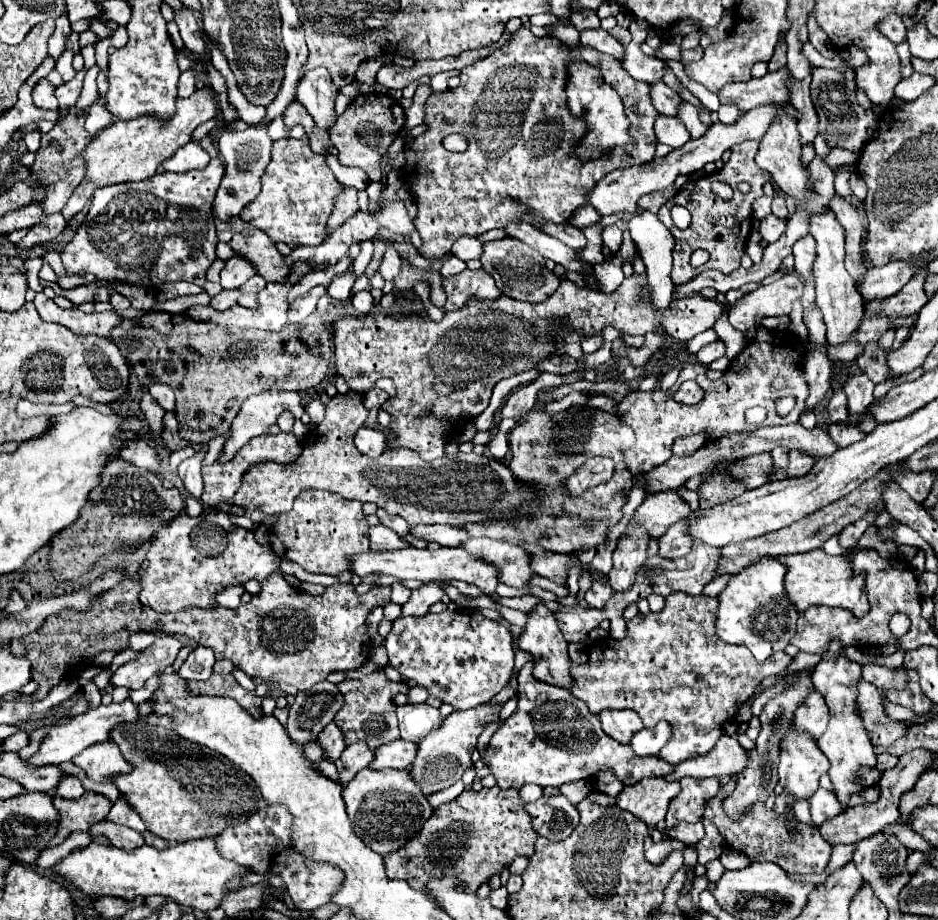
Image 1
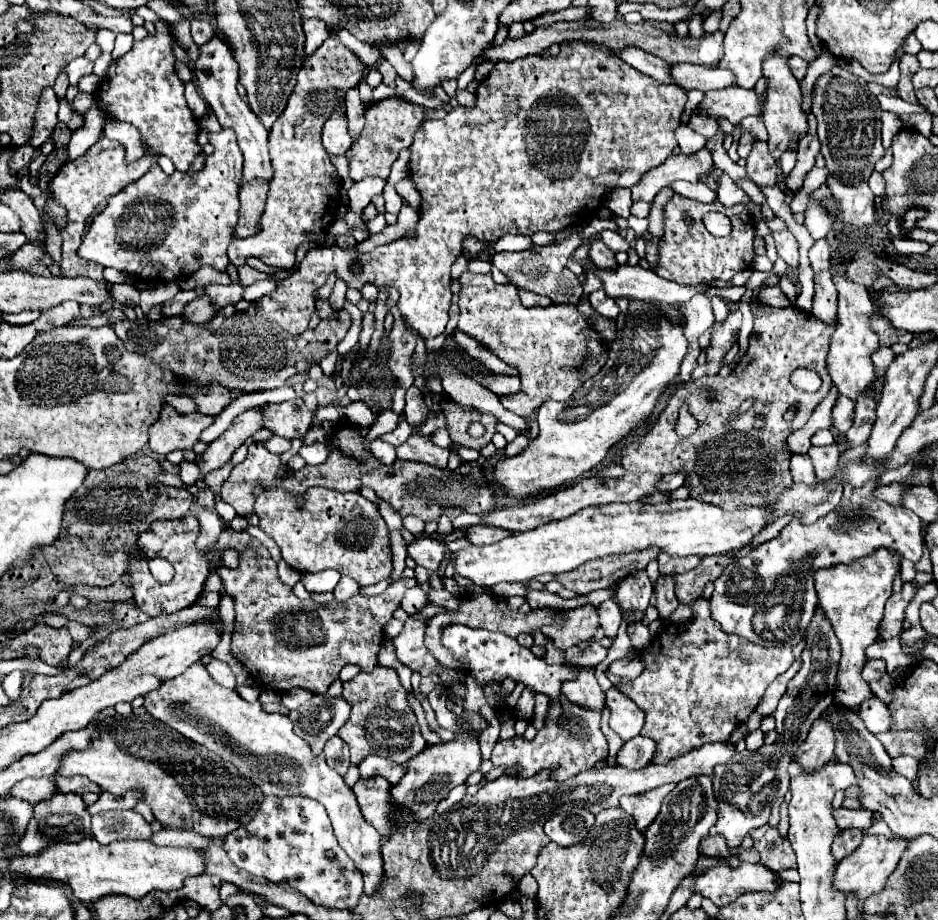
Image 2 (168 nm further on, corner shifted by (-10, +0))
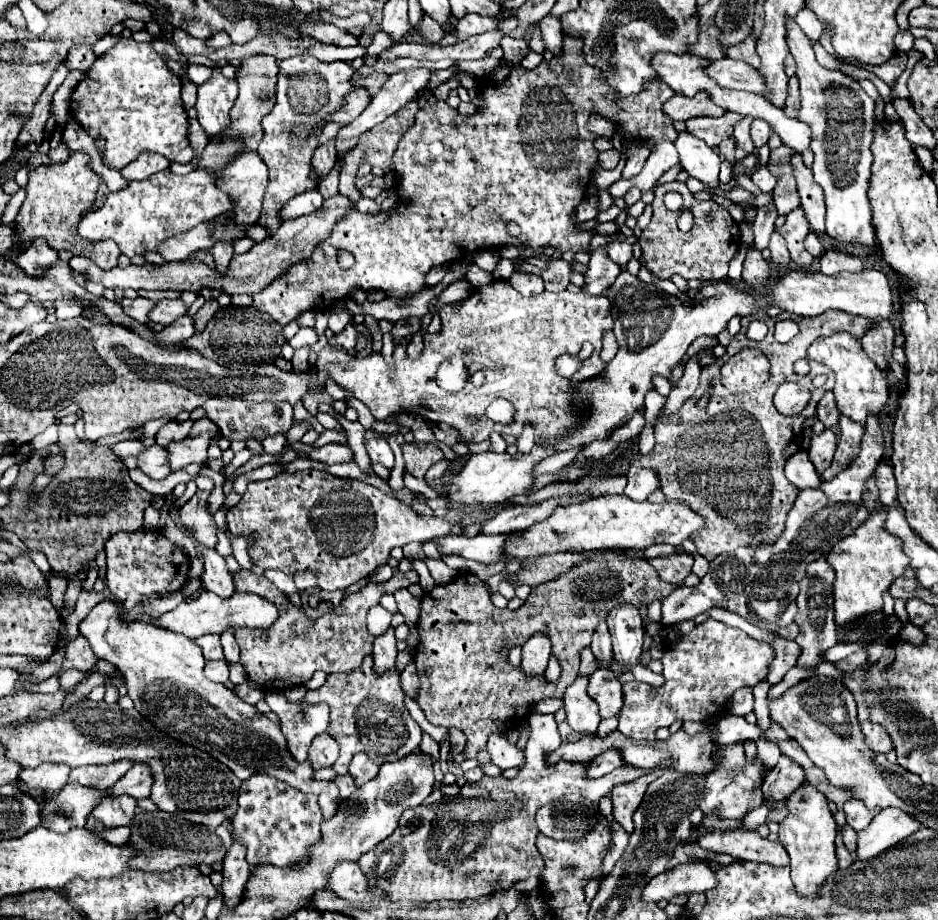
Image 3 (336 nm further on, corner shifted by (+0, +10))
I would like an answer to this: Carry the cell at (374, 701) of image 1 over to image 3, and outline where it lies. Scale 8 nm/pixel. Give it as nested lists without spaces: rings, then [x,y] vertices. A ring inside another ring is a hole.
[[[368,656],[360,670],[346,674],[328,674],[326,682],[306,692],[306,704],[328,704],[330,706],[330,736],[340,744],[340,756],[334,762],[336,774],[346,774],[348,764],[356,752],[364,752],[378,766],[386,762],[396,762],[398,758],[406,758],[406,754],[414,754],[422,740],[422,728],[412,720],[404,706],[404,692],[400,688],[398,672],[392,668],[382,676],[374,674],[372,656]]]

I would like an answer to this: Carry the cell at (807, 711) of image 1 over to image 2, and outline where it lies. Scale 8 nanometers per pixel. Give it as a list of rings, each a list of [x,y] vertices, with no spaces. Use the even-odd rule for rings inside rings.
[[[818,716],[818,720],[814,720],[808,732],[808,738],[796,750],[794,760],[806,770],[816,770],[834,758],[834,748],[836,736],[832,732],[832,724],[824,720],[824,716]]]

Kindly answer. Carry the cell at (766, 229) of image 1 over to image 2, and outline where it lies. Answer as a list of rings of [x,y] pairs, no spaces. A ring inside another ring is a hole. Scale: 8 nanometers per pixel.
[[[788,230],[772,232],[772,238],[774,238],[774,242],[776,242],[778,256],[780,256],[788,266],[798,268],[798,242],[796,242],[796,238],[792,236],[792,232],[788,232]]]

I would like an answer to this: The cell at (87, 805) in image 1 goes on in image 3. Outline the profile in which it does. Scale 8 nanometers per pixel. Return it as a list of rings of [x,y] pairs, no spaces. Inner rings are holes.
[[[134,764],[114,786],[114,796],[120,796],[120,794],[128,794],[136,800],[140,798],[148,798],[150,796],[150,788],[152,788],[152,774],[150,774],[150,768],[148,766],[142,766],[142,764]]]

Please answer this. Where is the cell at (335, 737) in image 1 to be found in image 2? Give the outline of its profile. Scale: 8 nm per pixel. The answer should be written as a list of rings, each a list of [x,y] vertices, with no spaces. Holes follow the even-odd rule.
[[[332,736],[328,740],[328,744],[324,746],[324,754],[326,754],[328,766],[334,768],[340,776],[344,776],[346,770],[348,770],[348,766],[350,766],[348,744],[344,744],[344,740],[340,740],[340,736]]]

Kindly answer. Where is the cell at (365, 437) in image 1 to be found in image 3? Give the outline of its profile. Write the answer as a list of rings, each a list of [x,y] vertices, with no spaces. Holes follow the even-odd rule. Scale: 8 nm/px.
[[[372,438],[366,442],[366,450],[368,450],[368,456],[372,462],[378,462],[388,470],[394,468],[394,452],[386,440]]]

